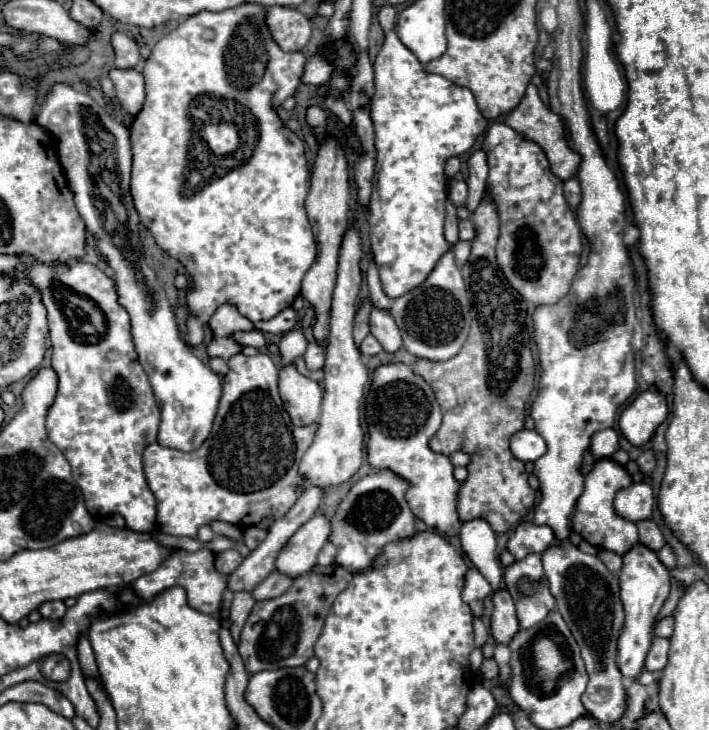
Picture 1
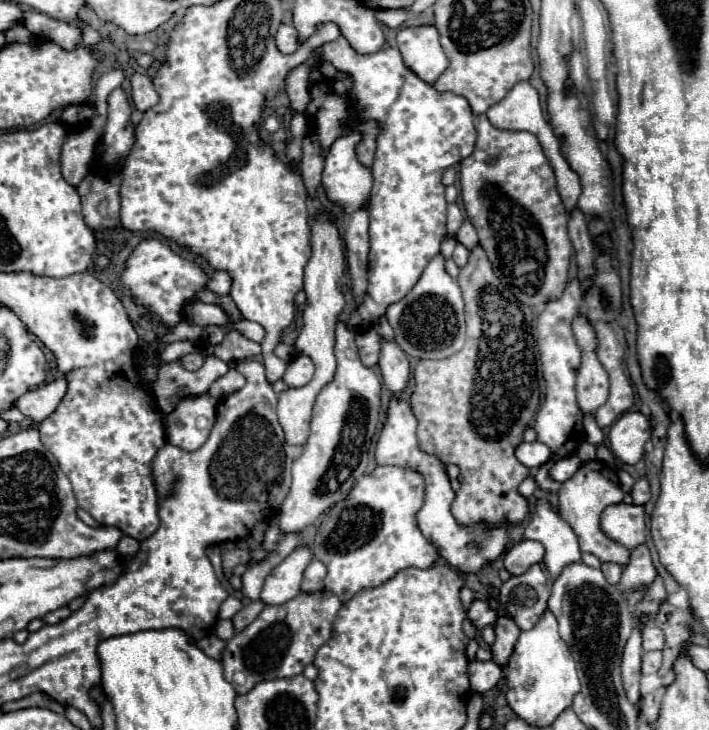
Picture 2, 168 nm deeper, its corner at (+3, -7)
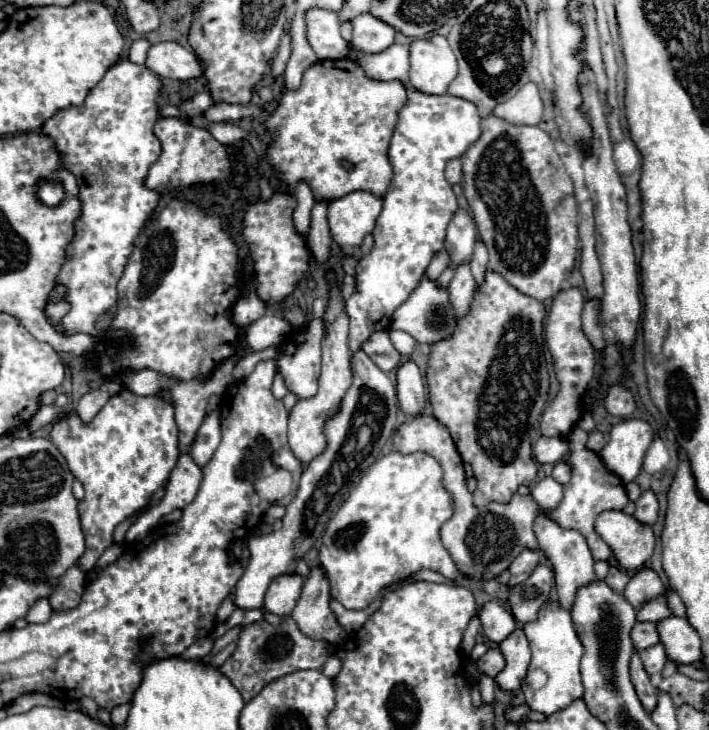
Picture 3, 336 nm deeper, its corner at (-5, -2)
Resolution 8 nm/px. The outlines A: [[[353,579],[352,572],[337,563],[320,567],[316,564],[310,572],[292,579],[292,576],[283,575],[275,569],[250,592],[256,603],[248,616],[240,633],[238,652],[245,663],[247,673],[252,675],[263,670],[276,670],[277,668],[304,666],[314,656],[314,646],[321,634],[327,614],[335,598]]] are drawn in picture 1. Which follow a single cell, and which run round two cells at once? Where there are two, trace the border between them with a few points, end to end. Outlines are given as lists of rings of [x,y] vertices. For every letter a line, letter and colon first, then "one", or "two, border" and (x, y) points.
A: two, border (294, 579), (283, 593), (276, 597), (256, 601)

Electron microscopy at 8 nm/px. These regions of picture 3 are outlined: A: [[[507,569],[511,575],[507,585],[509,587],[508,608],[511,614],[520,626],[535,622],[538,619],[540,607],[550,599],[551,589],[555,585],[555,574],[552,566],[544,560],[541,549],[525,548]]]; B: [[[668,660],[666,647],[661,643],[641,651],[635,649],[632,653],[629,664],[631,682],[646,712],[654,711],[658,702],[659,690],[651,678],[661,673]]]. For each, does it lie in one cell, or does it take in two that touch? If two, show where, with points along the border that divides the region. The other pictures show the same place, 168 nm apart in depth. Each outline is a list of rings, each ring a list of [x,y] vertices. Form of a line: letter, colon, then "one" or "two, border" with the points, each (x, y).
A: two, border (543, 559), (527, 578), (509, 587)
B: two, border (640, 651), (639, 658), (644, 669), (651, 677)

